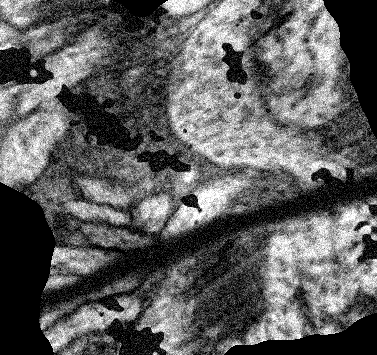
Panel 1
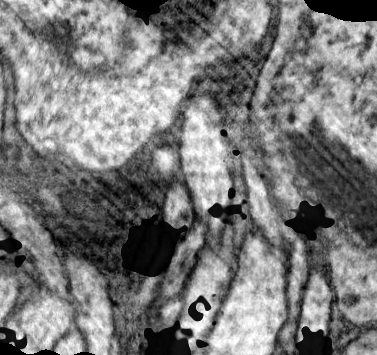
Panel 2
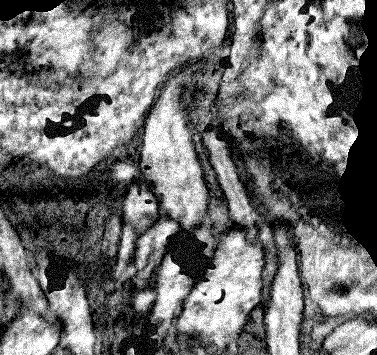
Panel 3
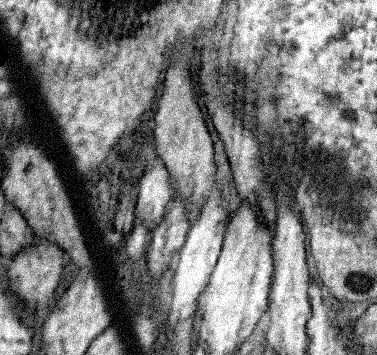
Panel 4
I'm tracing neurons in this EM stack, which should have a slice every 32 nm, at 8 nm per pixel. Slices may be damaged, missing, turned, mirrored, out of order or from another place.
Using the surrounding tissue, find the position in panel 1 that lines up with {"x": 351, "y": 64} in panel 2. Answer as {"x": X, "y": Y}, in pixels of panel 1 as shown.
{"x": 343, "y": 240}

